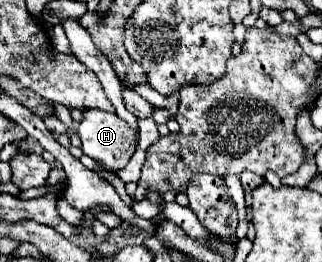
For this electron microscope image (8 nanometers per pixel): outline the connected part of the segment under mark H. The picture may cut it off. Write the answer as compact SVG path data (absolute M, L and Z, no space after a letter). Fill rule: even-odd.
M86 110L78 134L84 154L98 160L108 172L124 168L138 144L132 130L116 114L104 110Z

